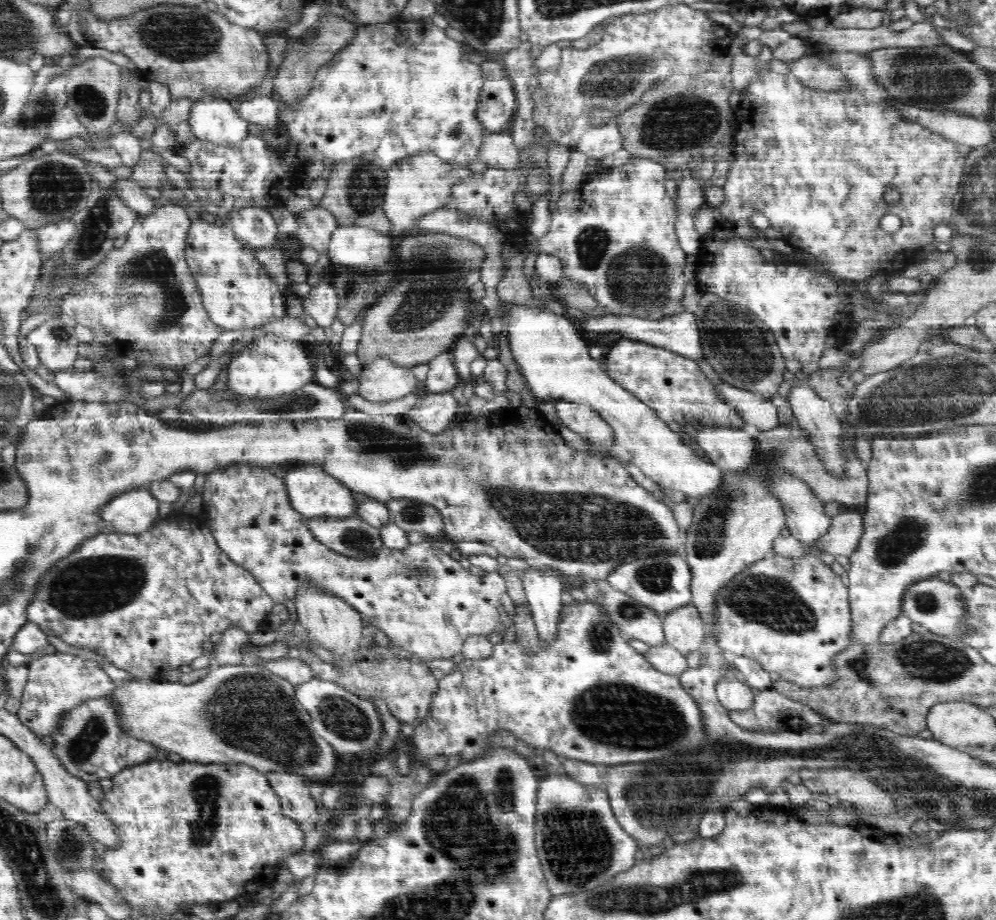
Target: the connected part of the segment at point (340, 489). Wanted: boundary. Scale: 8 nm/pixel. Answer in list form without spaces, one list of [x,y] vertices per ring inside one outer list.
[[[298,464],[292,466],[284,477],[288,497],[294,510],[298,511],[304,518],[308,519],[328,519],[355,517],[356,499],[352,495],[353,490],[346,487],[334,476],[328,475],[322,467],[310,464]]]

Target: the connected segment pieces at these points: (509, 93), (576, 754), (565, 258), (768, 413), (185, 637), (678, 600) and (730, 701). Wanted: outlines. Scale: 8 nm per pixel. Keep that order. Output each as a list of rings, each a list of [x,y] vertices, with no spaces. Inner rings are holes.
[[[484,61],[482,66],[485,82],[480,91],[477,118],[486,132],[501,133],[509,130],[512,116],[519,108],[515,89],[500,61]]]
[[[586,600],[586,602],[574,601],[572,604],[562,605],[561,615],[558,621],[557,635],[550,645],[538,643],[537,647],[532,651],[524,649],[520,645],[520,641],[513,642],[504,639],[493,645],[492,656],[484,658],[484,660],[464,660],[459,666],[439,680],[438,690],[431,698],[430,713],[419,725],[415,726],[413,737],[410,738],[411,744],[410,758],[416,760],[420,764],[427,765],[428,760],[432,756],[459,756],[463,762],[472,762],[474,758],[478,758],[493,750],[490,740],[490,734],[496,730],[508,730],[512,732],[518,740],[522,740],[524,744],[537,750],[548,749],[558,755],[562,755],[567,759],[574,759],[596,764],[599,767],[605,767],[606,764],[622,764],[622,762],[642,762],[642,760],[656,760],[656,758],[664,758],[664,756],[674,756],[686,751],[697,748],[699,751],[705,745],[705,732],[703,732],[703,720],[701,720],[701,710],[698,708],[696,701],[686,692],[686,689],[680,682],[679,675],[666,674],[659,672],[648,660],[636,652],[627,639],[622,637],[620,629],[610,621],[608,613],[602,609],[602,605]]]
[[[632,157],[626,164],[611,171],[597,171],[592,180],[582,181],[570,192],[560,194],[551,212],[548,232],[539,241],[530,232],[519,240],[535,254],[542,252],[560,258],[562,278],[586,285],[599,306],[604,307],[606,315],[622,314],[662,320],[685,311],[680,300],[686,286],[682,270],[686,266],[687,254],[680,247],[676,235],[677,202],[666,192],[666,167],[651,158]]]
[[[712,383],[717,395],[736,409],[745,424],[754,424],[759,430],[772,430],[779,425],[778,409],[770,399],[726,383]]]
[[[181,511],[171,512],[167,517],[159,519],[156,526],[139,534],[106,532],[106,534],[96,534],[92,538],[86,538],[80,548],[76,548],[70,556],[66,556],[58,564],[54,564],[52,568],[44,573],[43,577],[40,580],[40,586],[38,586],[36,594],[34,594],[34,598],[27,606],[27,620],[37,624],[47,635],[56,635],[72,646],[78,646],[108,657],[110,663],[113,663],[117,668],[132,673],[136,680],[159,680],[162,679],[165,672],[190,665],[204,653],[202,644],[210,640],[214,632],[223,633],[227,628],[240,627],[249,635],[253,632],[267,629],[267,614],[272,606],[275,605],[274,600],[258,585],[254,575],[236,562],[233,562],[218,547],[212,532],[204,524],[202,518],[192,517]]]
[[[657,554],[652,558],[620,564],[610,573],[606,582],[610,582],[611,587],[616,590],[638,600],[639,604],[664,615],[677,607],[692,604],[690,570],[687,560],[679,554]]]
[[[726,676],[716,682],[715,689],[717,699],[726,710],[744,712],[744,710],[752,708],[752,704],[754,704],[752,690],[745,682],[741,682],[740,678]]]

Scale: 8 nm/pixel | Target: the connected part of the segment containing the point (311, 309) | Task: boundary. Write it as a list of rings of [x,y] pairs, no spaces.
[[[332,281],[312,287],[303,299],[304,317],[318,329],[331,327],[337,318],[338,295]]]

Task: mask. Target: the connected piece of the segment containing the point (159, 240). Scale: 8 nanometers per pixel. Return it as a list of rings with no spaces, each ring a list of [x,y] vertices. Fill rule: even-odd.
[[[173,203],[164,204],[157,209],[154,209],[148,216],[137,215],[133,226],[126,234],[126,242],[122,245],[121,248],[112,249],[104,258],[98,266],[95,266],[91,271],[92,274],[87,276],[87,285],[82,292],[70,293],[66,295],[62,300],[60,300],[60,312],[68,314],[77,321],[77,324],[87,327],[90,331],[94,333],[94,342],[101,344],[106,348],[107,354],[106,358],[103,361],[98,361],[97,363],[93,362],[93,370],[108,376],[108,374],[119,374],[118,368],[124,367],[122,362],[117,362],[121,357],[132,358],[132,360],[137,360],[141,365],[150,362],[158,368],[172,368],[174,372],[182,375],[187,366],[190,366],[192,362],[196,362],[200,356],[207,354],[212,348],[214,340],[222,334],[225,330],[220,326],[214,325],[214,322],[210,321],[208,317],[208,312],[204,309],[202,305],[202,295],[200,295],[200,289],[198,289],[198,283],[194,280],[194,275],[190,271],[190,267],[184,258],[184,244],[186,244],[186,238],[188,238],[188,230],[190,228],[191,220],[188,219],[186,215],[186,210],[182,206],[175,205]]]

